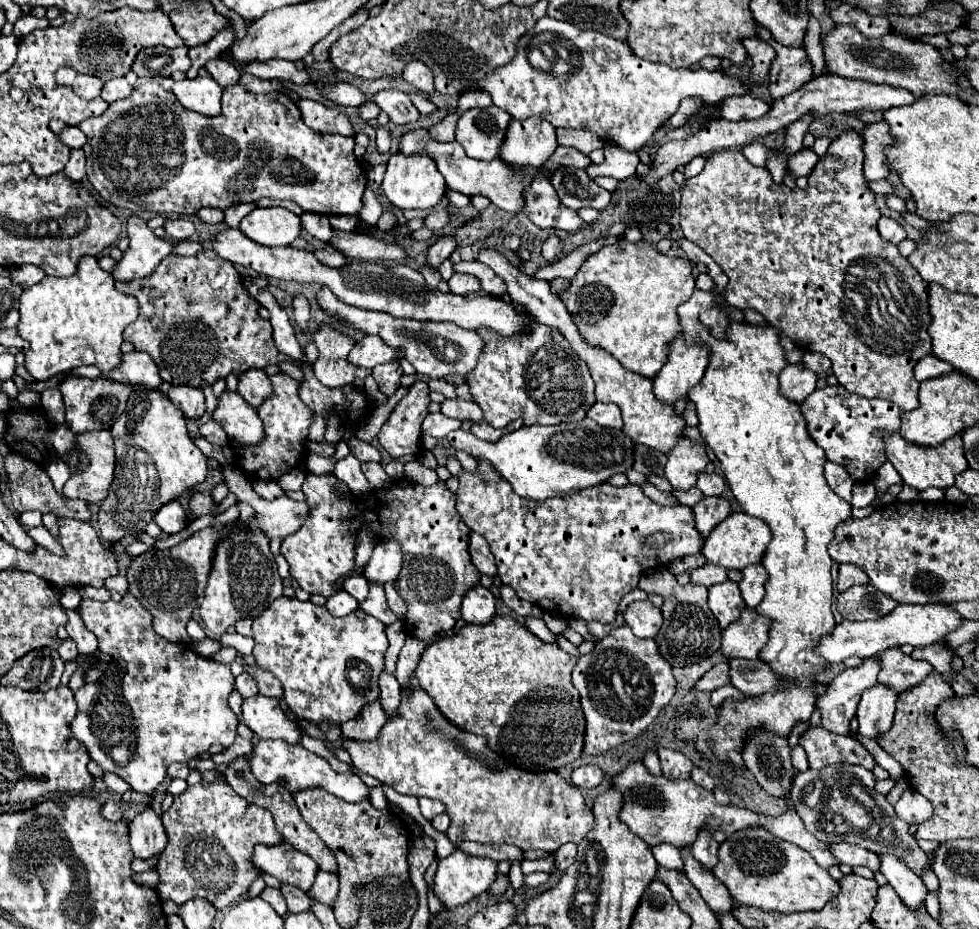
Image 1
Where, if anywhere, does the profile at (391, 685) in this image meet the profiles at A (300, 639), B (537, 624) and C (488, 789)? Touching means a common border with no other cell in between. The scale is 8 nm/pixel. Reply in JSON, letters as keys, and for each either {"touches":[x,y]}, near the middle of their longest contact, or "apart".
{"A":{"touches":[378,682]},"B":"apart","C":{"touches":[399,703]}}

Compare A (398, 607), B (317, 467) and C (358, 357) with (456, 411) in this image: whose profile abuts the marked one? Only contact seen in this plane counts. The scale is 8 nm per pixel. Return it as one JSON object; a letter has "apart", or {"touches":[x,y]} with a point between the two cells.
{"A":"apart","B":"apart","C":"apart"}

